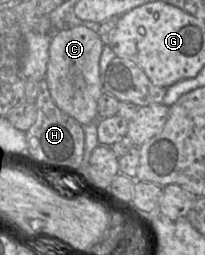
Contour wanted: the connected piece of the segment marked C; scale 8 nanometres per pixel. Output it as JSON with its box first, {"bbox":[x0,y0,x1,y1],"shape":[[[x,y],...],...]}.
{"bbox":[45,26,103,125],"shape":[[[86,26],[66,27],[51,36],[45,81],[55,104],[81,125],[96,122],[98,100],[103,93],[99,61],[103,42],[96,31]]]}

